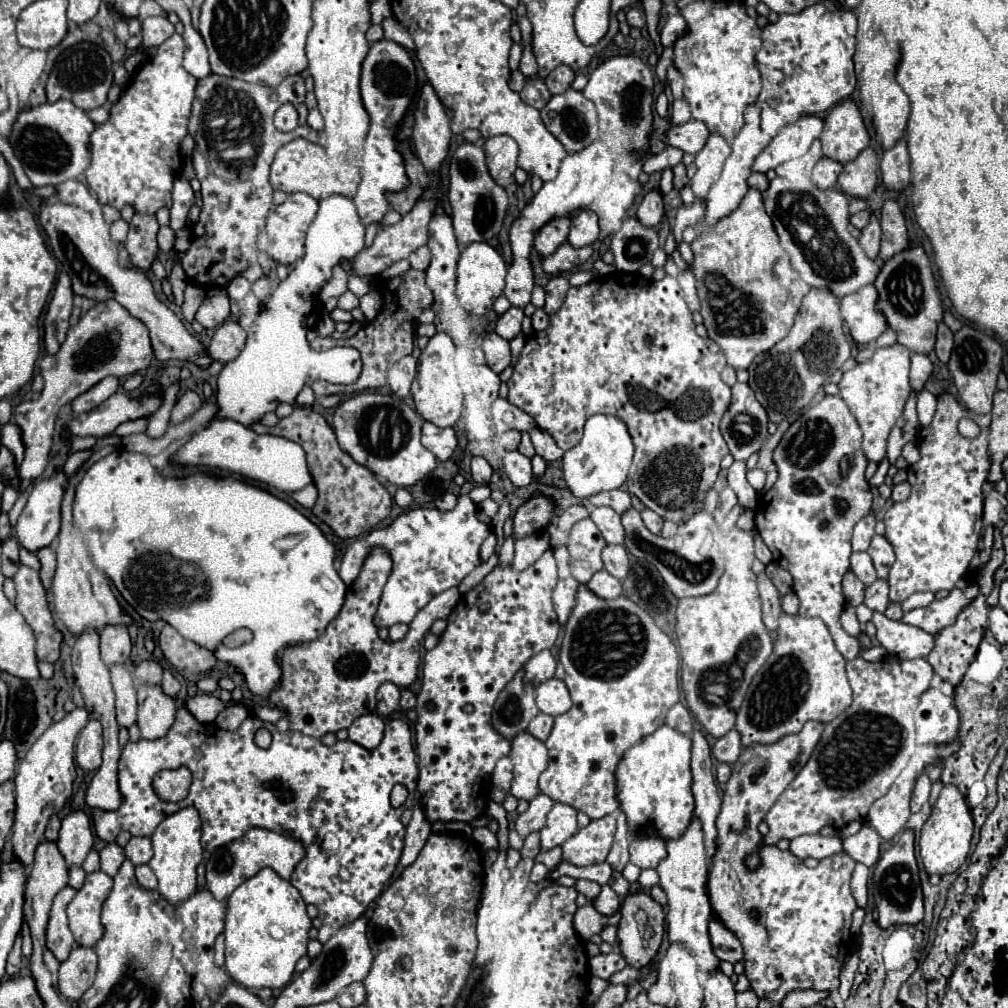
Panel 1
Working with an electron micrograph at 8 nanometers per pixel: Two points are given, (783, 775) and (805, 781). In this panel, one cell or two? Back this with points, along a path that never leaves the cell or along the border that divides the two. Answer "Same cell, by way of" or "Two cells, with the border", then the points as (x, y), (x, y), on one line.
Two cells, with the border (764, 821), (766, 814), (782, 795), (782, 792), (788, 788), (790, 782), (798, 776), (800, 770), (808, 763), (824, 730)

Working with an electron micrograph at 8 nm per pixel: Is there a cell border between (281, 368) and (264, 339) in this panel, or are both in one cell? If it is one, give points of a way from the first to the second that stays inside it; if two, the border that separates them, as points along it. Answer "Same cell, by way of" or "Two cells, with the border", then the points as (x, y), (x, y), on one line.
Same cell, by way of (273, 354)

